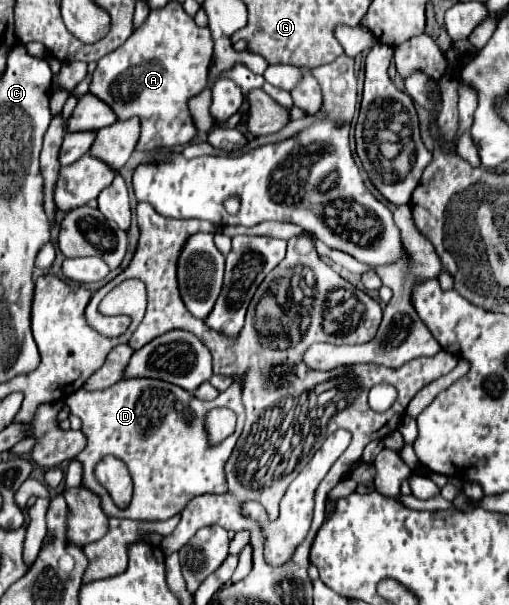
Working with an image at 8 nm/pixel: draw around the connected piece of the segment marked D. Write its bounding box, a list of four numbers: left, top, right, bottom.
[66,377,246,521]

